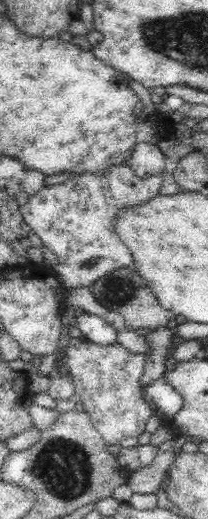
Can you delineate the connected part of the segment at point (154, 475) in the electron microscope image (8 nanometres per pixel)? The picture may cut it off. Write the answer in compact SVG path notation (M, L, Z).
M181 447L177 450L171 448L165 452L158 452L151 465L129 472L130 481L128 486L133 493L141 493L141 495L157 493L160 488L164 487L168 467L174 462L176 455L179 453L181 453Z

